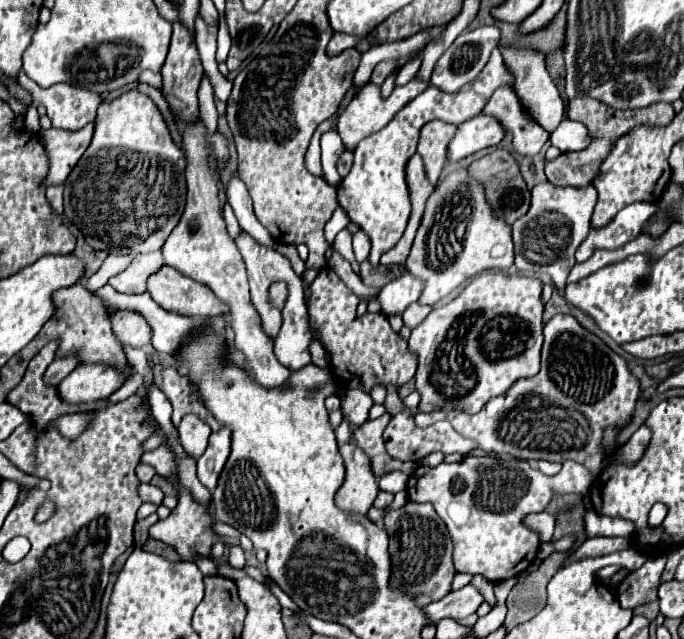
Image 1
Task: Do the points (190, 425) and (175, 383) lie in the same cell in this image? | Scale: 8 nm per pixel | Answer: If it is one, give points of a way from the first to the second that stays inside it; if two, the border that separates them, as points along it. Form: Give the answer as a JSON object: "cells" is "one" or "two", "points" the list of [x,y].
{"cells":"two","points":[[176,427],[181,423],[181,420],[187,414],[192,414],[201,418],[203,422],[206,422],[211,427],[212,433]]}

